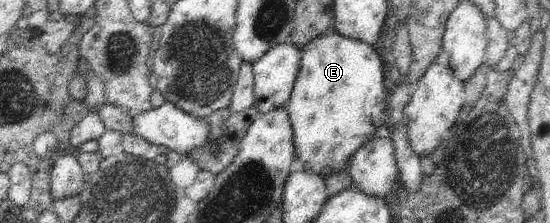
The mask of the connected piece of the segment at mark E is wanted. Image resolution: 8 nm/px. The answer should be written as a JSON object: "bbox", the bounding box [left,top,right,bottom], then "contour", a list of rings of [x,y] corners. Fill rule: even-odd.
{"bbox":[284,30,388,178],"contour":[[[334,30],[307,43],[301,54],[301,66],[284,108],[292,124],[296,159],[304,163],[304,172],[323,174],[325,178],[330,174],[347,171],[352,156],[364,144],[376,138],[378,127],[388,124],[387,91],[384,86],[387,67],[383,54],[370,44],[347,38]]]}

